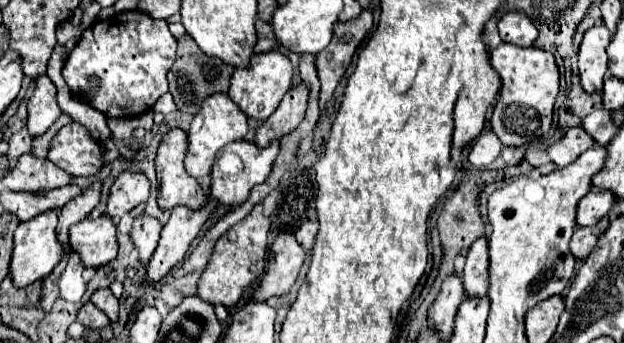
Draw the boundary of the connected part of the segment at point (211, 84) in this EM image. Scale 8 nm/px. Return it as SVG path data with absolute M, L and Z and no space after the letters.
M181 35L177 39L177 57L175 57L175 65L171 65L171 73L167 73L167 81L169 81L169 93L173 95L175 103L177 103L177 109L183 111L185 115L193 117L203 99L207 95L213 95L213 93L227 93L229 89L229 79L231 79L231 73L235 71L233 65L227 65L215 57L207 57L193 41L191 35Z

